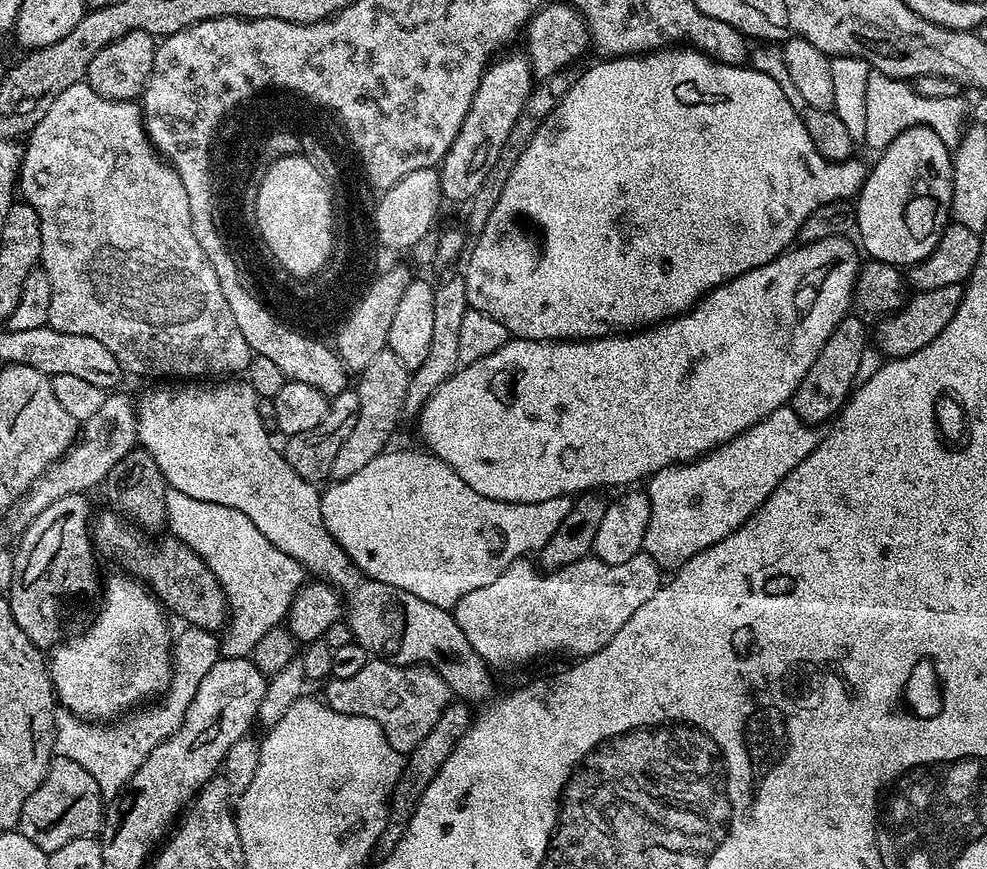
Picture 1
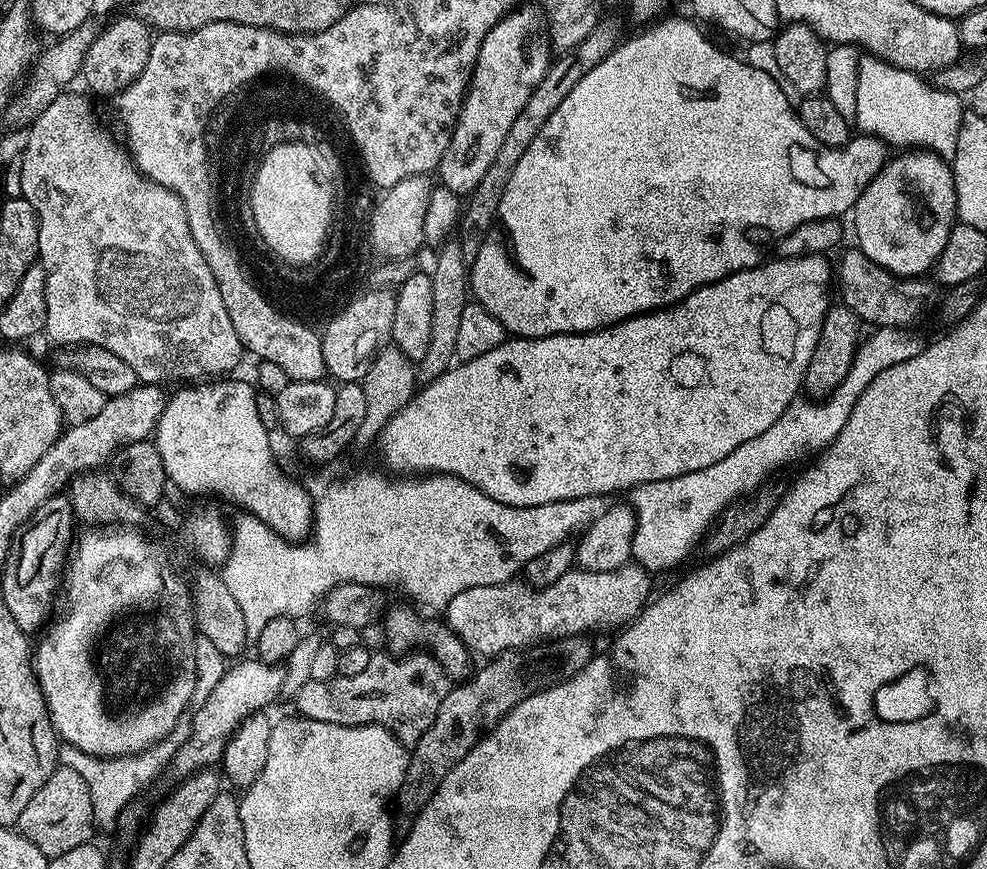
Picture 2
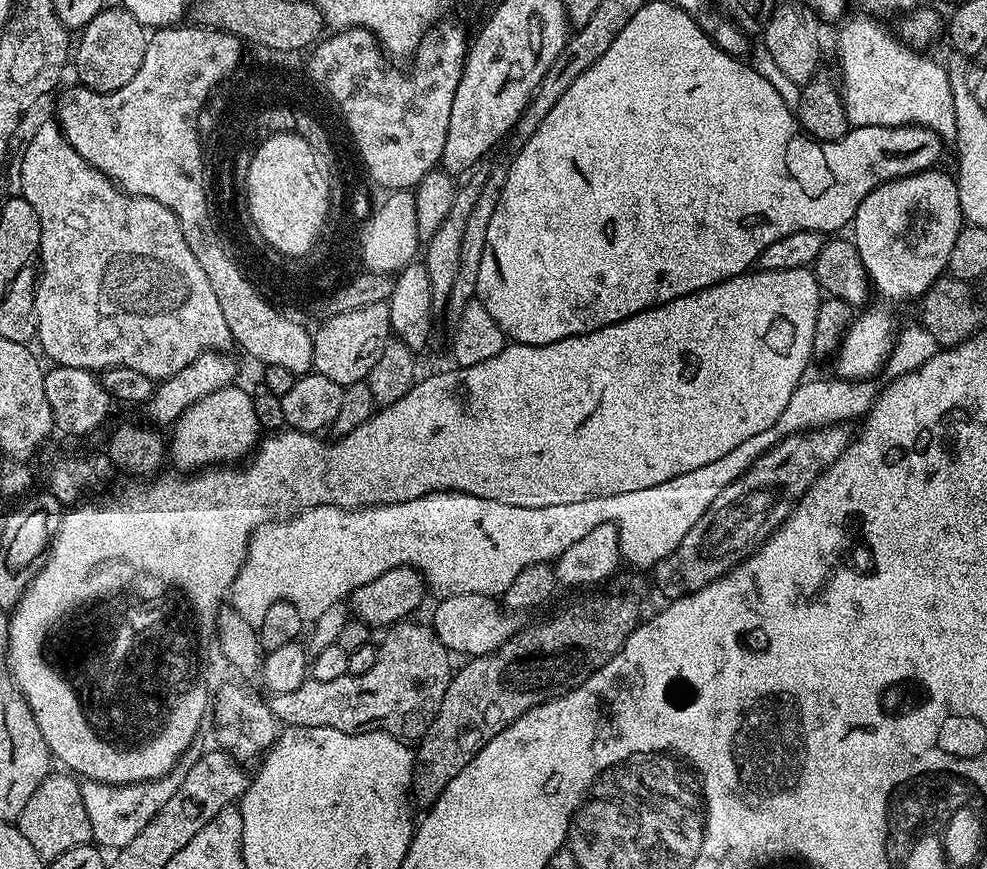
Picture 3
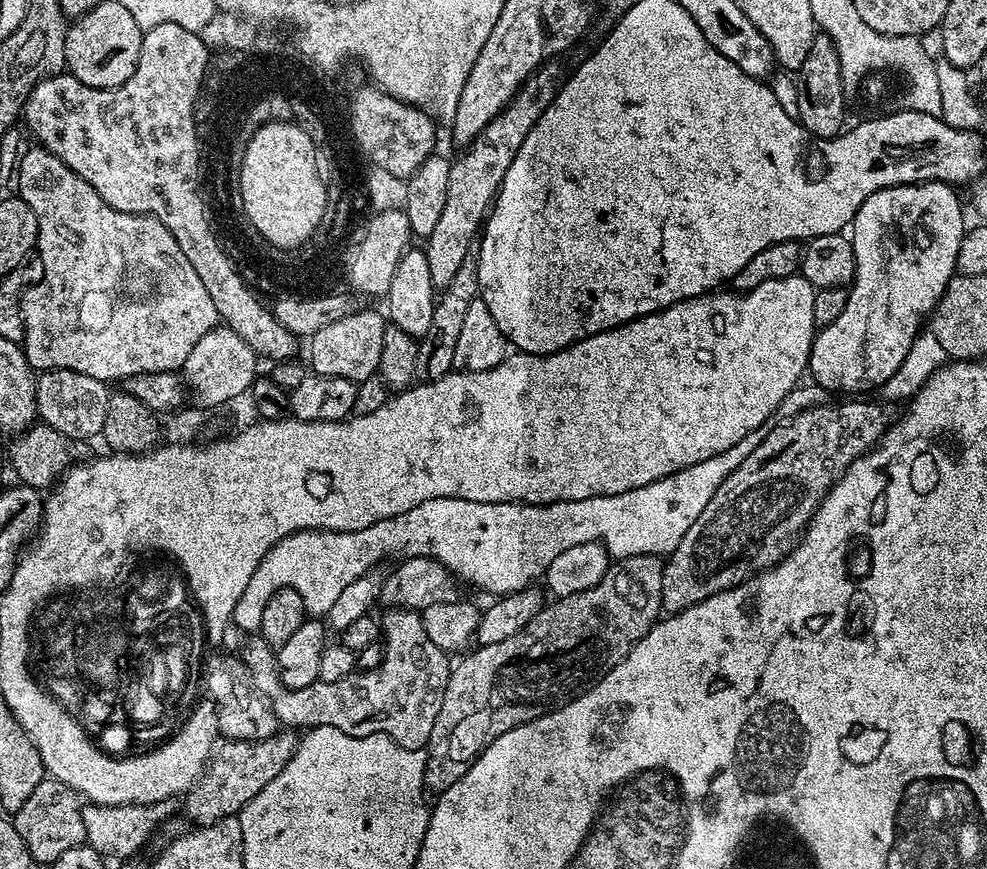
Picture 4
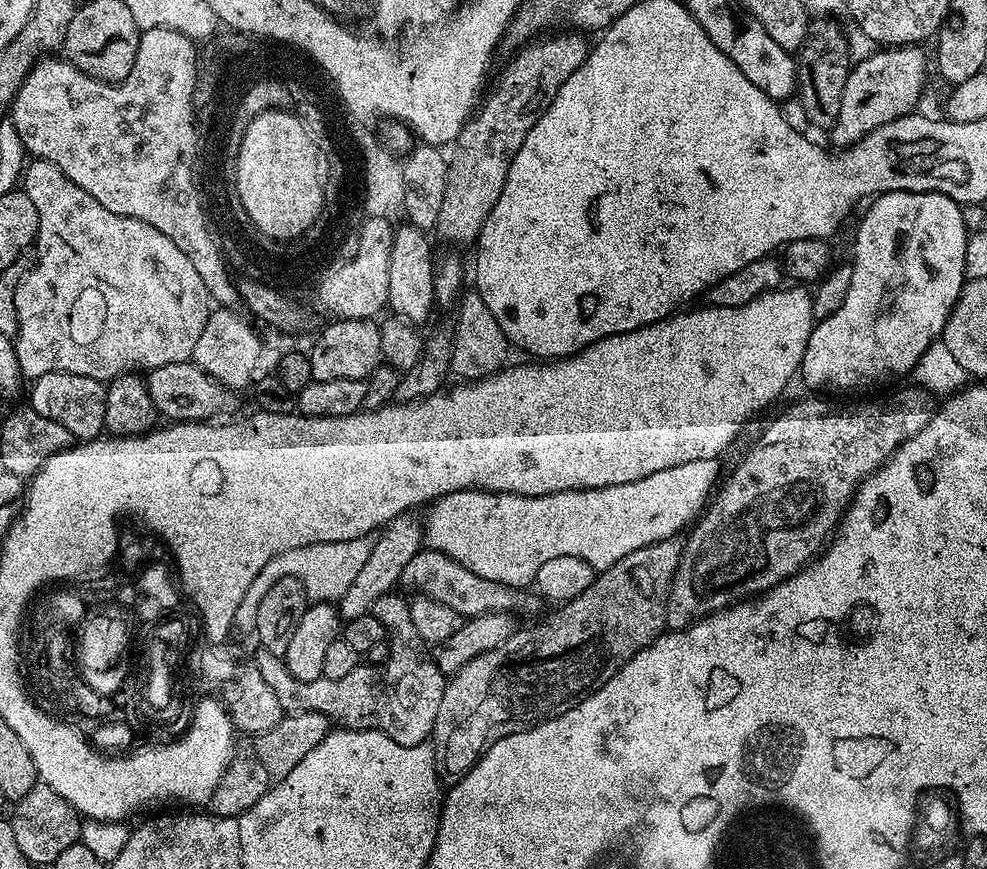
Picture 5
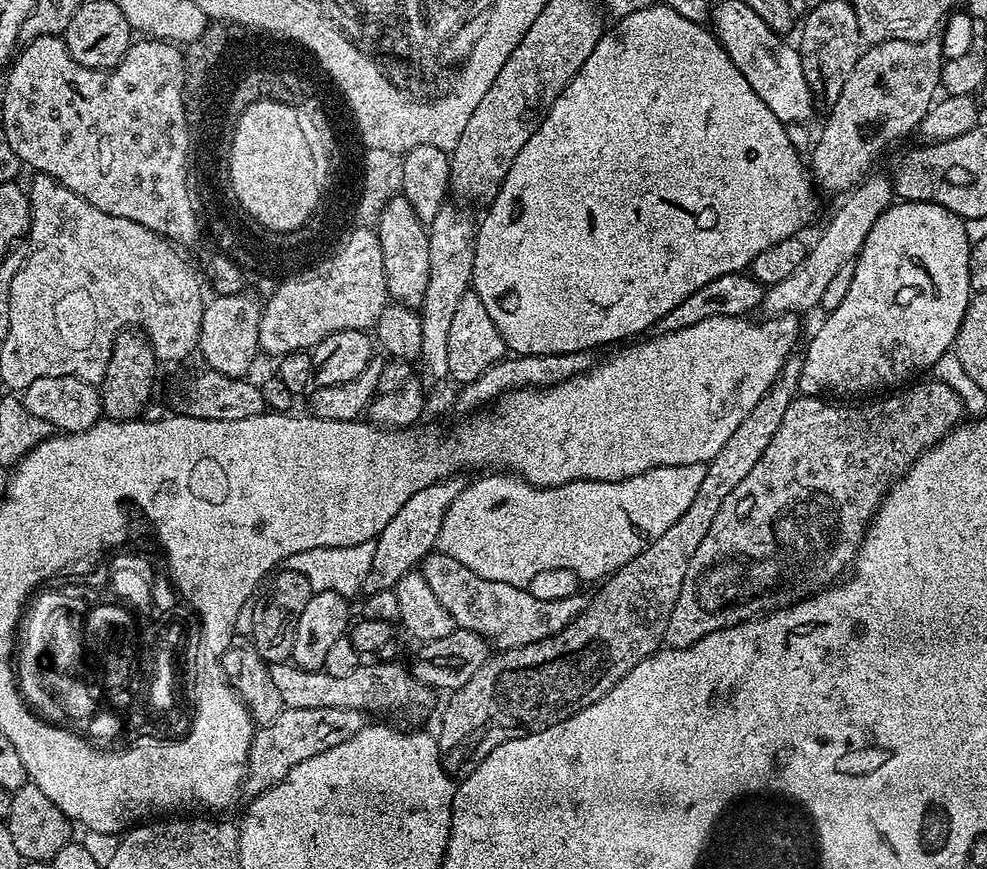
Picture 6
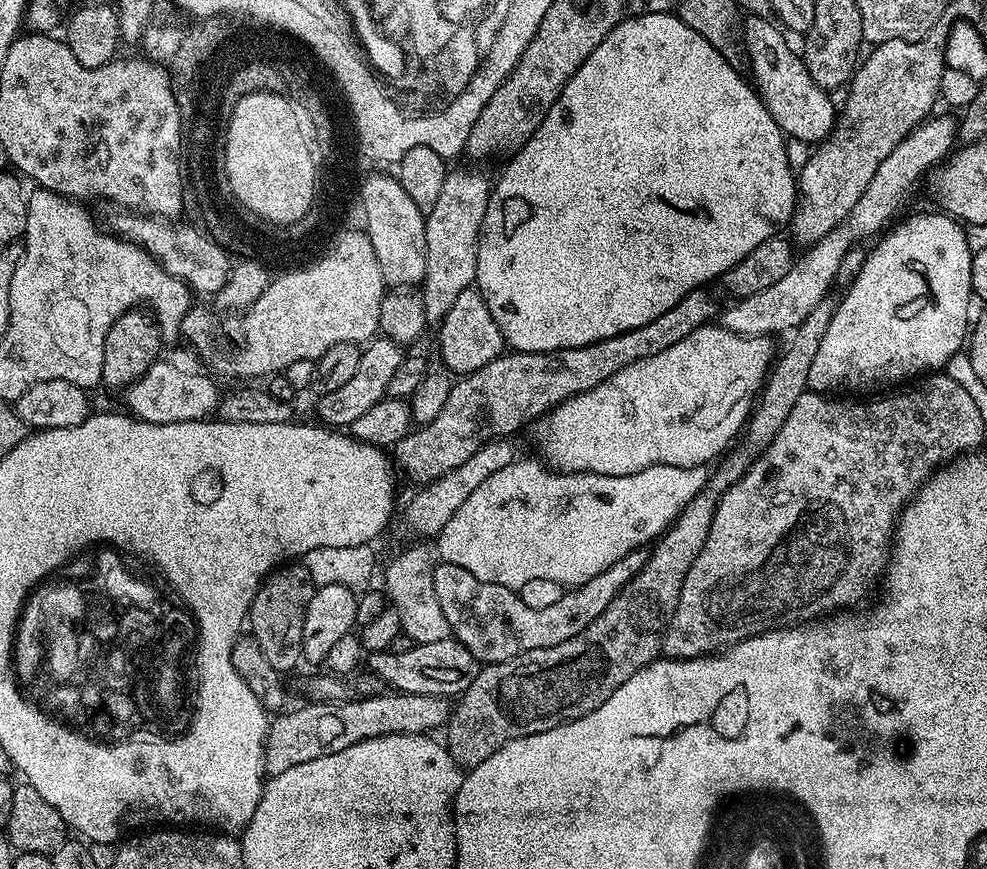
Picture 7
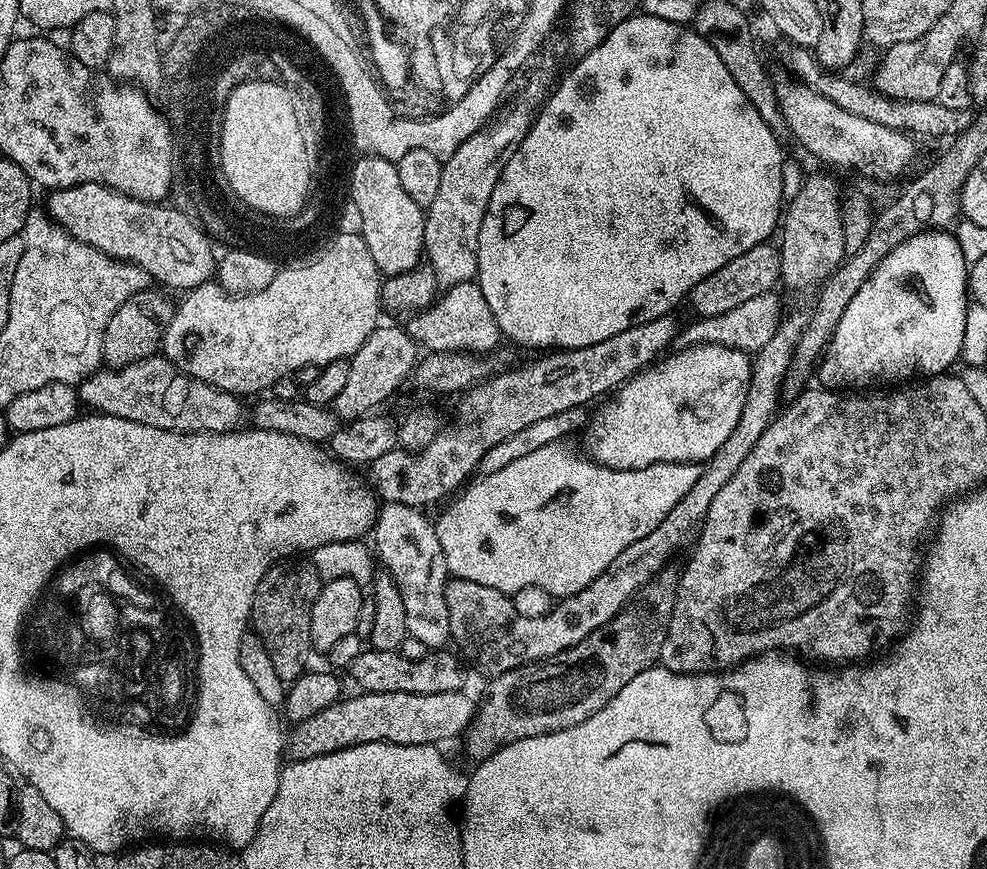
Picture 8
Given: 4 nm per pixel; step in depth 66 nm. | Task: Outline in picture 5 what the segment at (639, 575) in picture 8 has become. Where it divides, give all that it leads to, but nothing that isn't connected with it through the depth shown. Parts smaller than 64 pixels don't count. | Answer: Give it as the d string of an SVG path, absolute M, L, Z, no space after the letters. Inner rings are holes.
M424 546L414 554L406 568L402 571L399 583L413 588L413 593L428 596L434 602L442 602L442 606L450 606L461 618L481 616L487 612L525 612L532 616L539 610L542 600L539 595L528 590L511 588L502 582L490 582L486 578L478 578L474 570L466 570L462 562L454 562L446 554ZM532 595L532 596L531 596Z

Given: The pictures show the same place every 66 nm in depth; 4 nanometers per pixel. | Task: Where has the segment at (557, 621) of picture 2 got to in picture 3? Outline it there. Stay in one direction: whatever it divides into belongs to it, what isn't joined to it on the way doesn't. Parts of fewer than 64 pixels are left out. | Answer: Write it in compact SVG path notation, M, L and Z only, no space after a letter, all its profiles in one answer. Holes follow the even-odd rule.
M463 592L457 596L445 595L441 600L444 601L432 612L430 627L449 653L465 652L465 657L468 658L485 656L495 648L500 648L518 631L518 623L516 624L515 618L507 616L507 614L512 614L505 611L493 597Z

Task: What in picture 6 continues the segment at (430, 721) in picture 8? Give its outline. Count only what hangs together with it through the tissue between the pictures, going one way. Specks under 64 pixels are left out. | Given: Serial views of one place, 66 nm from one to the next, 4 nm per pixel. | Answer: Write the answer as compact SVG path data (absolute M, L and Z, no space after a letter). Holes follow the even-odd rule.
M285 707L274 722L257 727L255 729L252 745L248 751L248 763L244 773L244 782L242 785L243 795L251 798L259 796L261 792L272 788L298 762L306 762L306 758L314 758L314 754L322 754L326 750L332 750L334 746L340 746L358 730L366 726L365 713L354 709L292 709Z

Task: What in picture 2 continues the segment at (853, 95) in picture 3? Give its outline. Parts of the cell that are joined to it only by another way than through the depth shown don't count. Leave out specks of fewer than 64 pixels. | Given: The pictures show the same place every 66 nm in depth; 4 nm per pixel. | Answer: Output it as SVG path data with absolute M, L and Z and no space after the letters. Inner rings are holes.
M871 54L858 66L858 96L855 127L889 146L923 146L946 161L952 161L958 150L958 130L966 104L959 95L938 89L921 73L896 68Z

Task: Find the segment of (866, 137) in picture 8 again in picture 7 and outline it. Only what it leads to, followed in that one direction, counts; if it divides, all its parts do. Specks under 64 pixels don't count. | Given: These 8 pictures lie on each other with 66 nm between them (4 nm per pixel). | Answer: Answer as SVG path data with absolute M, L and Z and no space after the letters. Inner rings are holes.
M749 15L742 27L746 64L749 69L752 67L751 83L760 93L760 101L766 110L770 110L781 132L785 137L792 139L793 136L807 146L827 140L838 123L837 105L835 108L832 105L833 97L819 88L814 78L810 78L810 70L806 70L801 53L788 45L789 37L771 19L763 16Z

